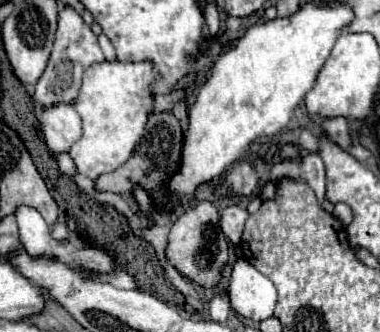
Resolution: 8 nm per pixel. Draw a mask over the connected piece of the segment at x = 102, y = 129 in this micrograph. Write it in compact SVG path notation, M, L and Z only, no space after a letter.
M103 60L85 70L83 86L71 104L83 120L83 134L69 150L79 174L97 178L105 172L117 170L129 160L153 110L151 84L155 80L157 72L151 62Z

